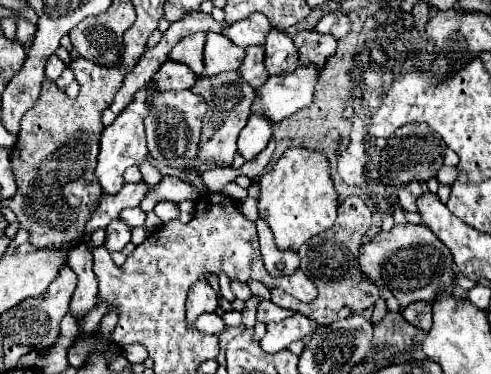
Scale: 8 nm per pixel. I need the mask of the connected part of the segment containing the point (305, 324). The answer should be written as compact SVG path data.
M293 314L281 322L269 322L267 334L261 340L261 346L263 346L263 350L275 354L279 350L285 350L291 342L301 340L303 336L307 336L315 328L317 328L317 324L313 320L309 320L307 316Z

